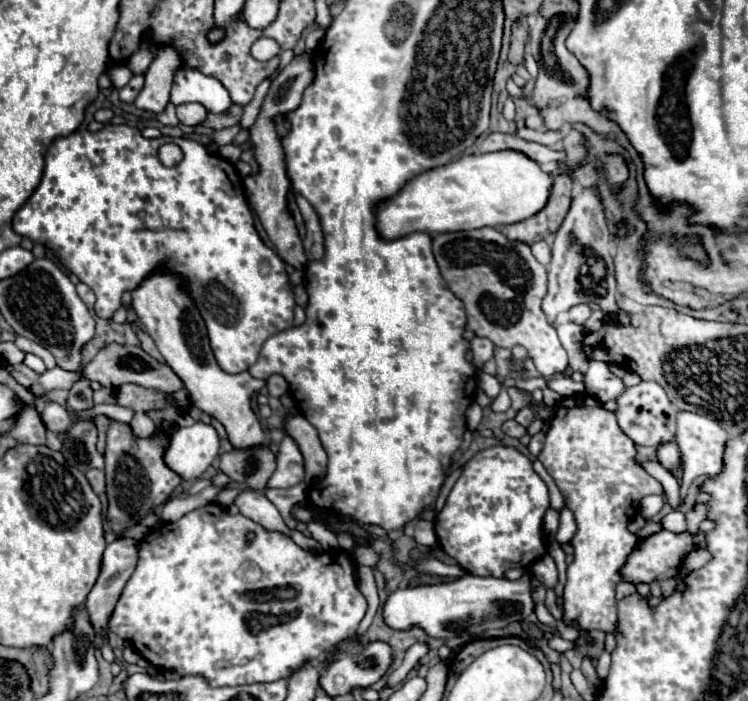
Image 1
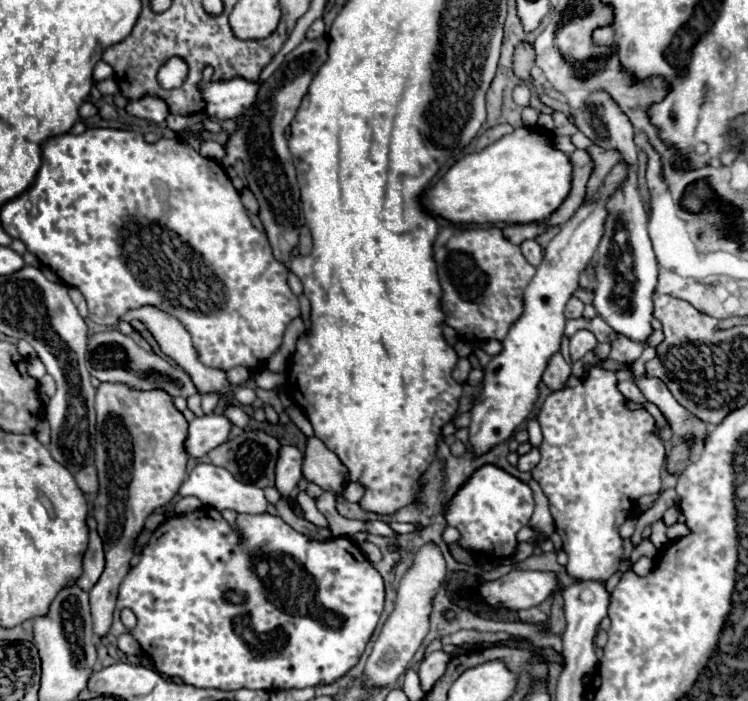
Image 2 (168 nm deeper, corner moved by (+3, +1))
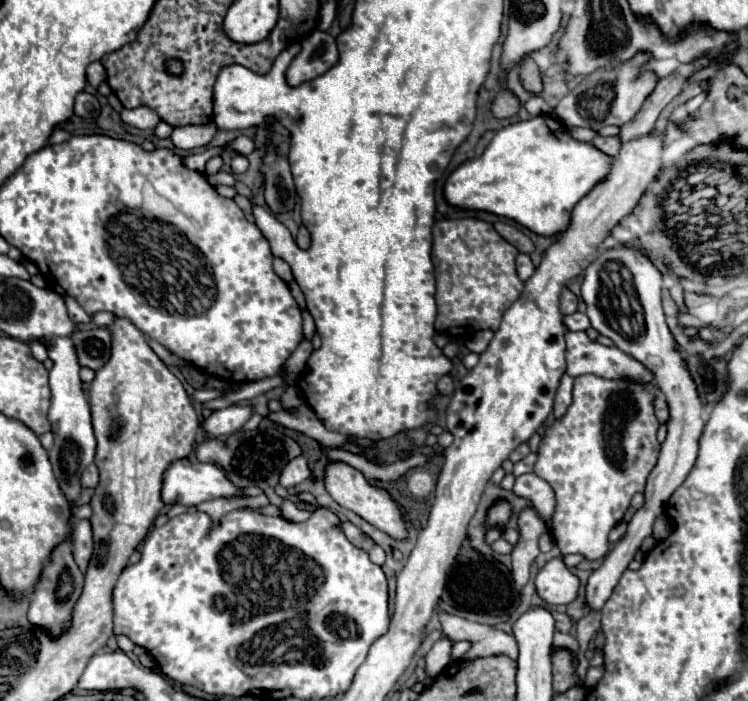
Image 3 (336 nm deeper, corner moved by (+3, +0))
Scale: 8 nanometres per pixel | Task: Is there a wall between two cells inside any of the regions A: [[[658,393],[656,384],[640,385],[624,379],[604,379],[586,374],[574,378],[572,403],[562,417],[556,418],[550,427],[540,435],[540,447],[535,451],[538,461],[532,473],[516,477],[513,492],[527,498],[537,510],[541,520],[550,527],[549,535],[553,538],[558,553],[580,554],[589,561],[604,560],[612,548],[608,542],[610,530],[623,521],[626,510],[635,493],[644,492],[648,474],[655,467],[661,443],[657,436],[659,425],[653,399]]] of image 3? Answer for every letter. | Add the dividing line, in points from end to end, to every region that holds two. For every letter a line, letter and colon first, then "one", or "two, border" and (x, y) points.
A: two, border (532, 472), (543, 478), (553, 491), (555, 507), (550, 517), (550, 526)

